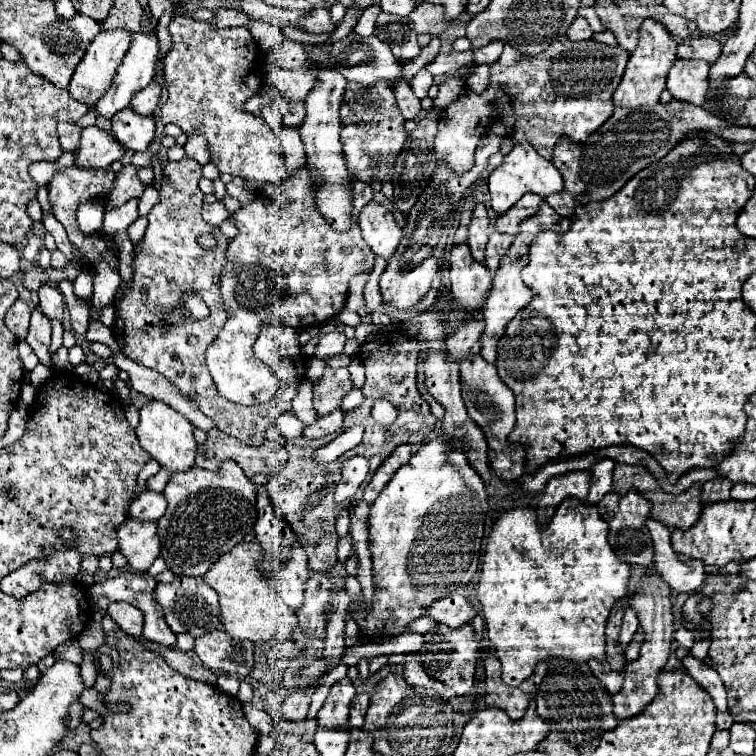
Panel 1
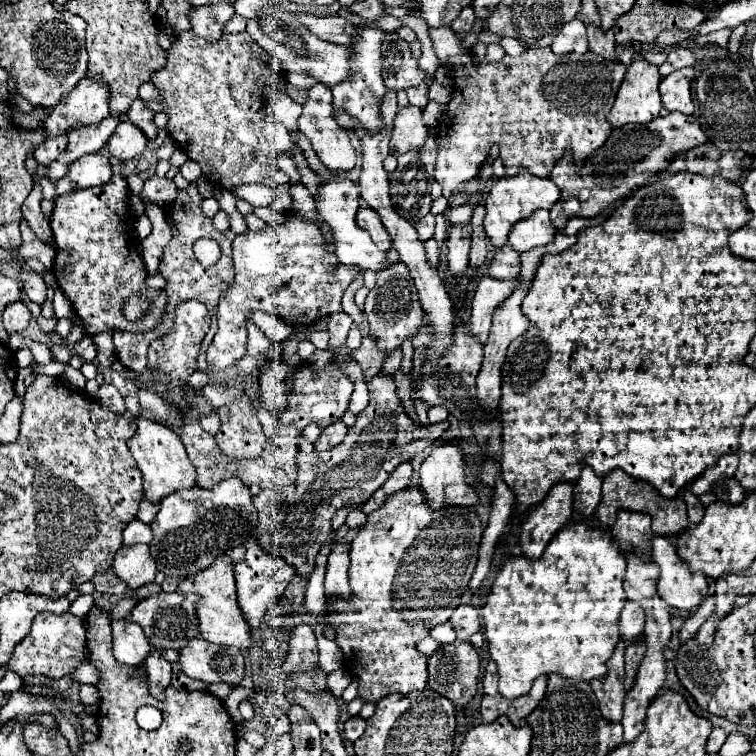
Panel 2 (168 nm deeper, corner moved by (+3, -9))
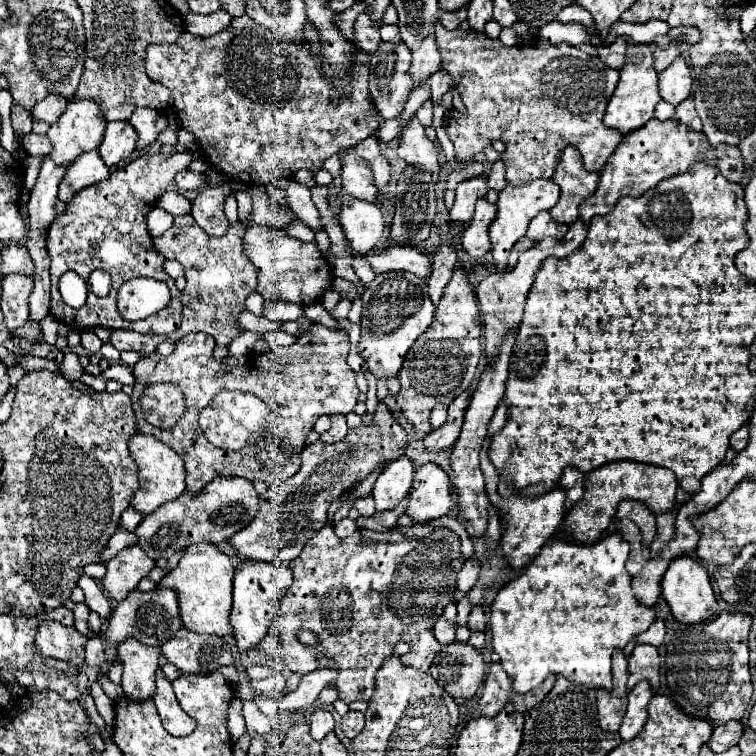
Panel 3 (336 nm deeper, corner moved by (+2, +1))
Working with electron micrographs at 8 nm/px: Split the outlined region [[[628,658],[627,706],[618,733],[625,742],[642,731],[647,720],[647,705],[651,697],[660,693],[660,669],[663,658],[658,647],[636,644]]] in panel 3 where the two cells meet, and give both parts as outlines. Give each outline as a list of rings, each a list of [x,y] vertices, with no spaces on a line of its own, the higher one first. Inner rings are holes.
[[[636,645],[628,658],[627,691],[631,691],[637,683],[646,681],[651,685],[653,695],[657,695],[660,693],[660,669],[663,668],[663,658],[656,646]]]
[[[646,681],[637,683],[628,691],[625,716],[618,730],[619,736],[625,742],[633,740],[635,735],[642,731],[648,715],[647,705],[652,696],[651,685]]]

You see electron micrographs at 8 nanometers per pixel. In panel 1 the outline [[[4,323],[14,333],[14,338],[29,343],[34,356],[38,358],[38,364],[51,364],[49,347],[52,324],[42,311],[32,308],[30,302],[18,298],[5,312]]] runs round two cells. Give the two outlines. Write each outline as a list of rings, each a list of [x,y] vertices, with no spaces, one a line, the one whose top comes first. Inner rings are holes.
[[[19,298],[5,312],[4,323],[14,333],[14,338],[18,341],[27,338],[31,314],[32,306],[30,302],[25,302],[25,300]]]
[[[32,308],[30,325],[27,338],[24,341],[29,343],[34,356],[38,358],[38,364],[51,364],[52,354],[49,351],[51,346],[52,324],[44,313],[37,308]]]

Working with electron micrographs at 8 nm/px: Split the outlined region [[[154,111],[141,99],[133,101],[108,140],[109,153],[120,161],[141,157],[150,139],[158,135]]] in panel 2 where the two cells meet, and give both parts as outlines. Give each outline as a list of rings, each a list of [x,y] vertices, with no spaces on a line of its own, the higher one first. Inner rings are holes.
[[[141,99],[133,101],[125,113],[124,118],[127,118],[129,122],[132,122],[134,126],[137,126],[139,130],[142,130],[146,138],[153,139],[158,135],[158,128],[154,123],[154,111],[148,108],[147,102]]]
[[[124,118],[110,135],[107,148],[113,157],[120,161],[129,161],[141,157],[149,140],[142,130]]]

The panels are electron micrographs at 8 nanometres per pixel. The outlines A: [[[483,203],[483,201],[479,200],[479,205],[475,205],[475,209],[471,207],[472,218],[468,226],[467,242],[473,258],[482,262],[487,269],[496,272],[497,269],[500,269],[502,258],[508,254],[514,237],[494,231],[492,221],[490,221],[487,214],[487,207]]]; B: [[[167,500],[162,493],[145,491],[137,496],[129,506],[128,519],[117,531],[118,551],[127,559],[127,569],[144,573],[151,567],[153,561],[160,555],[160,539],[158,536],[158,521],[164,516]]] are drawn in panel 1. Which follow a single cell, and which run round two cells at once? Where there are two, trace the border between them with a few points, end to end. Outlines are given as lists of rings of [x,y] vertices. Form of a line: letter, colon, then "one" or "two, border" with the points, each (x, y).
A: two, border (493, 229), (485, 245), (483, 261)
B: two, border (129, 517), (140, 523), (156, 524)

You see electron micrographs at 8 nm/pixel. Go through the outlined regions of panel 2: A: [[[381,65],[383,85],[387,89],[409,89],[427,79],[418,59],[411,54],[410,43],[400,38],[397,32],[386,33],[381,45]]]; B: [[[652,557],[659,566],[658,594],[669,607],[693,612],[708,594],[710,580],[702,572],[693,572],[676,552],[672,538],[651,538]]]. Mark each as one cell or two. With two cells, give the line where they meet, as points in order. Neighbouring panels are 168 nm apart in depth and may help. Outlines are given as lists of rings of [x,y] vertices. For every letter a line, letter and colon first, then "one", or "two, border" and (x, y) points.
A: one
B: one

